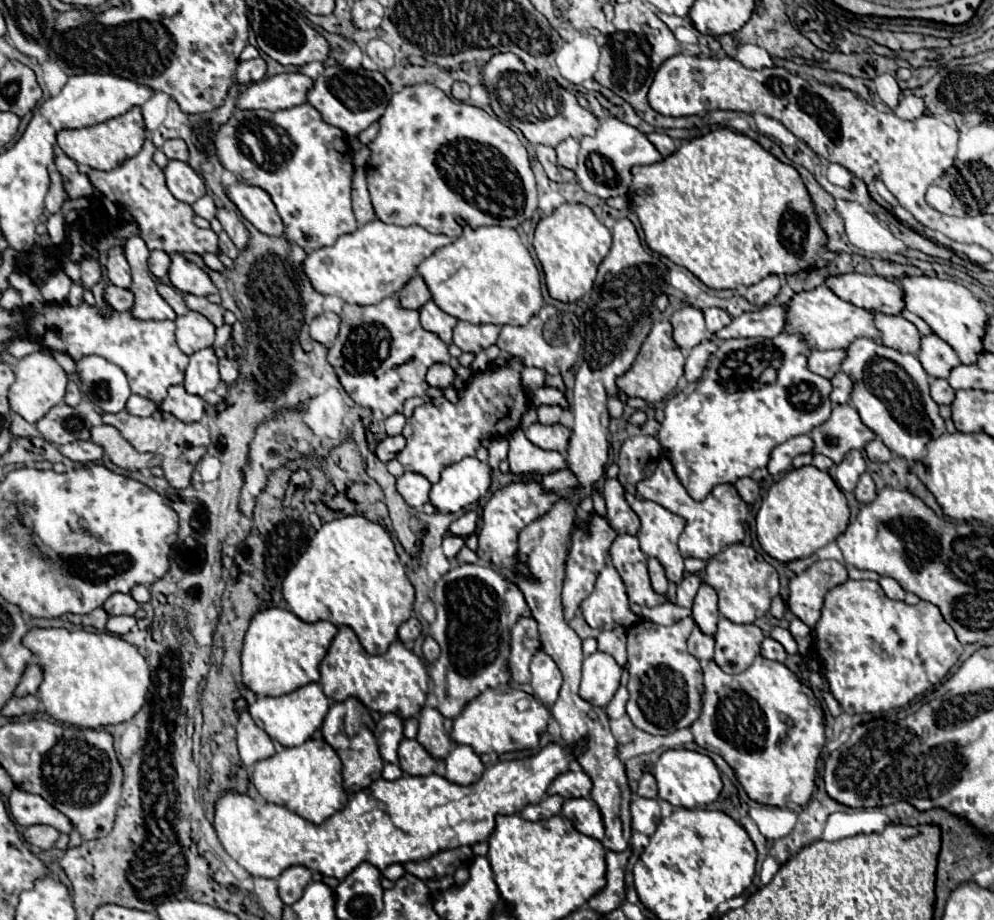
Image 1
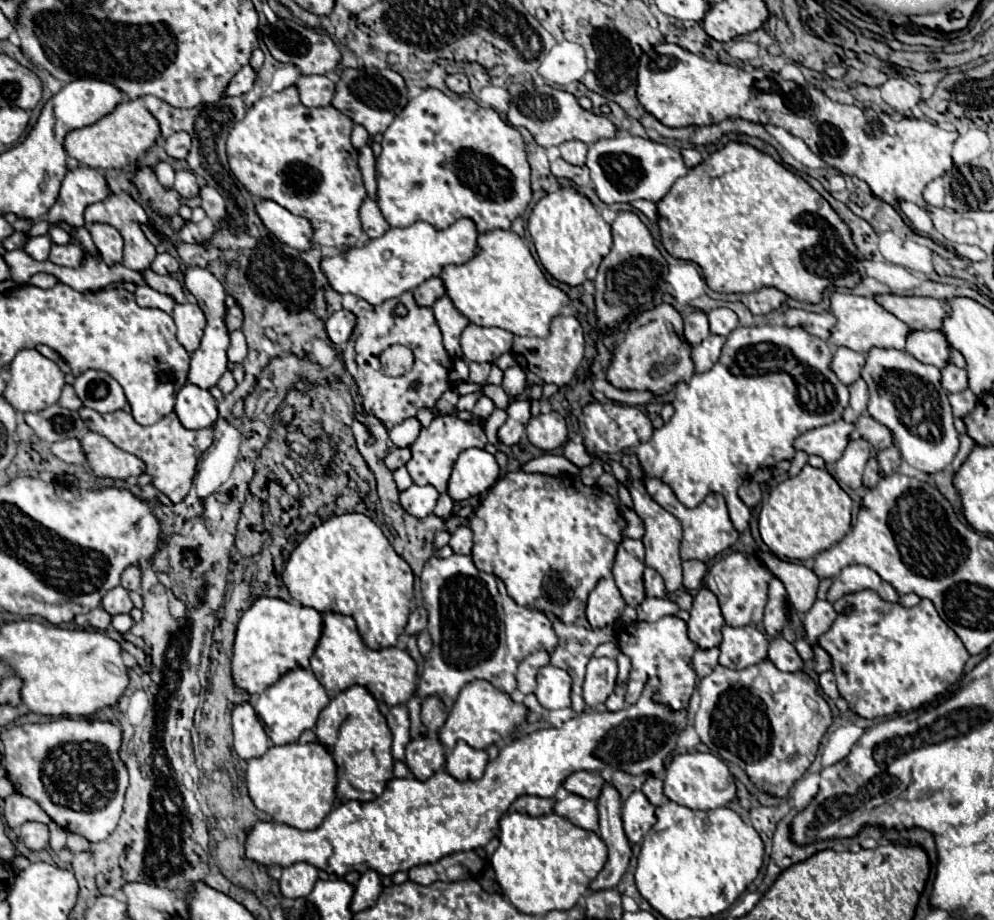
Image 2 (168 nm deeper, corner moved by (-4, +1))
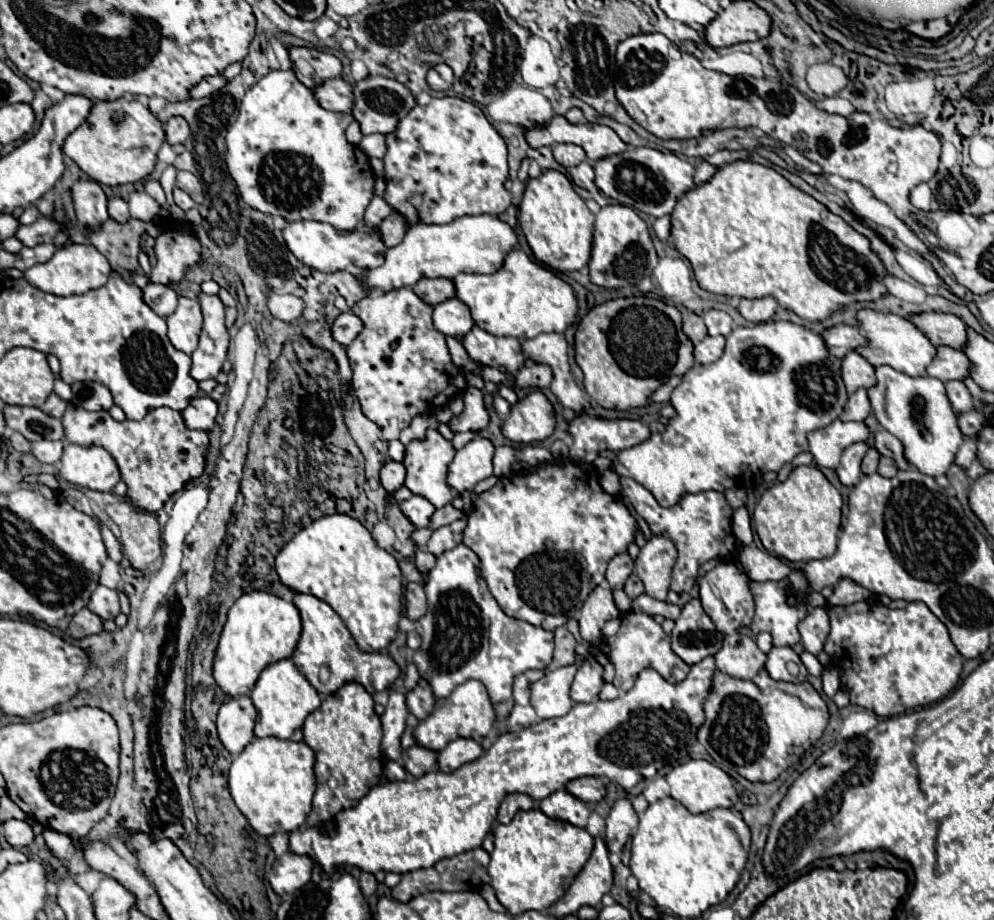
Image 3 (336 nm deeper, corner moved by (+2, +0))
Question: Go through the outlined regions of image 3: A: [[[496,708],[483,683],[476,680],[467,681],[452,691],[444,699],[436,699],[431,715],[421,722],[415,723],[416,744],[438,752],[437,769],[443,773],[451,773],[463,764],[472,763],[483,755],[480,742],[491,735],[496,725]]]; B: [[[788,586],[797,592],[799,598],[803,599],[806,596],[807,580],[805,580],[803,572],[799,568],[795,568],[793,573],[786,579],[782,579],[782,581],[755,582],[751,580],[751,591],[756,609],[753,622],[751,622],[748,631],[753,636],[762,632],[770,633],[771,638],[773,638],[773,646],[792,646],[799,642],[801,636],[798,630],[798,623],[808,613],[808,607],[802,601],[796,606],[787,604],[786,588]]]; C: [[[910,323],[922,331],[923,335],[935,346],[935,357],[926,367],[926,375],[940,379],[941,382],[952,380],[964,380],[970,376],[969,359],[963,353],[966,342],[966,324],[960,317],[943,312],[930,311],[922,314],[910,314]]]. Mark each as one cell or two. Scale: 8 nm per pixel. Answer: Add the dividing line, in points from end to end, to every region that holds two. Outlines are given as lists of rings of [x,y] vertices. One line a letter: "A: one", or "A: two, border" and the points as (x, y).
A: two, border (479, 742), (472, 738), (459, 737), (451, 740), (438, 752)
B: one
C: two, border (935, 346), (948, 345), (961, 350)

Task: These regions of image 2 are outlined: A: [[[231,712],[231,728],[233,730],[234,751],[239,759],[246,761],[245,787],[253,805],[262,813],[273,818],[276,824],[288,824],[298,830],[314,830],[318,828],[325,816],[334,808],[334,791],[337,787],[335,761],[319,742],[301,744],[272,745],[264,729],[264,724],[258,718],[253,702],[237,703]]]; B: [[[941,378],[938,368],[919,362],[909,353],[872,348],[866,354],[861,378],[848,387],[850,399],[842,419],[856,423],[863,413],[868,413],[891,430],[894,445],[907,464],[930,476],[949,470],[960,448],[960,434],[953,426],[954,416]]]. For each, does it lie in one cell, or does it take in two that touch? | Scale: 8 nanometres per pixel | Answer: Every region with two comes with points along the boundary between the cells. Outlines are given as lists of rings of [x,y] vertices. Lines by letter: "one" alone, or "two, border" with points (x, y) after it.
A: two, border (272, 745), (261, 755), (245, 760)
B: two, border (862, 378), (867, 386), (869, 395), (866, 412)

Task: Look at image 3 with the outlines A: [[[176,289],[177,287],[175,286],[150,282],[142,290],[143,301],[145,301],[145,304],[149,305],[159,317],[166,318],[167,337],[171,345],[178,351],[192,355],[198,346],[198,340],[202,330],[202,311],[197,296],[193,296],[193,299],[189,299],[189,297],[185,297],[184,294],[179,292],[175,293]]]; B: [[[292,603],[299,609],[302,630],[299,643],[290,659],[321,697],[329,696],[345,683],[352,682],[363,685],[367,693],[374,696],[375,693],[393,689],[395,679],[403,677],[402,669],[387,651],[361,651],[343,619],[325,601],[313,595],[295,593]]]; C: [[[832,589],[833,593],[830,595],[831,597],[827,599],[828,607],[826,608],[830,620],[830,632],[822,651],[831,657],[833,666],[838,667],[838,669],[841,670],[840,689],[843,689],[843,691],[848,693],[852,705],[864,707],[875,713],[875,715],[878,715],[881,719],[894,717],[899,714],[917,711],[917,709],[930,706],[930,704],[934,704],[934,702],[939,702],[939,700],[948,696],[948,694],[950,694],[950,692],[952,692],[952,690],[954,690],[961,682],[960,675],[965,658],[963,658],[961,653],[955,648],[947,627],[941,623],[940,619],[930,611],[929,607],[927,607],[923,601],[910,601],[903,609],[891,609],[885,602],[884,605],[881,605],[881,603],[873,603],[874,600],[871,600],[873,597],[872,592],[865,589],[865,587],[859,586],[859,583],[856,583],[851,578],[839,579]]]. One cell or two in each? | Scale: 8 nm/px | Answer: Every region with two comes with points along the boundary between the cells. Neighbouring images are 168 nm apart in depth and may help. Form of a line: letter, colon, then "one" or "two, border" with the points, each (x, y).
A: two, border (181, 294), (177, 299), (177, 305), (174, 310), (165, 317)
B: one
C: two, border (871, 600), (853, 602), (847, 605), (828, 606)

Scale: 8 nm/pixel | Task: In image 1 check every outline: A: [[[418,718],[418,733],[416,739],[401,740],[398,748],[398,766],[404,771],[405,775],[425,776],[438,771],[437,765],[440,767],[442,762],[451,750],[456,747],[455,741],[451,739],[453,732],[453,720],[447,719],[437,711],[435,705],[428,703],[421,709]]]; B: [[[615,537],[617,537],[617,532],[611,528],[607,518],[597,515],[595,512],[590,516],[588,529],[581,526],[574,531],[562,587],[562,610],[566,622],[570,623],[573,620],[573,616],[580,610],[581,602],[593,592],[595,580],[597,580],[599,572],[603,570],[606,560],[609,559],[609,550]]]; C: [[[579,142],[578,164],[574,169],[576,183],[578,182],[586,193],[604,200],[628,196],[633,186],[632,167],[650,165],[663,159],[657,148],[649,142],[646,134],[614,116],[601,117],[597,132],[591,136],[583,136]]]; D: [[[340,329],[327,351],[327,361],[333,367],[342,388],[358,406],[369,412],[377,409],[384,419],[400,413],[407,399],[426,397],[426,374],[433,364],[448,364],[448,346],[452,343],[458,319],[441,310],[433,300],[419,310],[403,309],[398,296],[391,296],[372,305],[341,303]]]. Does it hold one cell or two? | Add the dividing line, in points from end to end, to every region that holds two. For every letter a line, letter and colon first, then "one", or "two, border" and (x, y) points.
A: two, border (416, 739), (435, 759), (440, 761)
B: one
C: one
D: two, border (419, 310), (420, 324), (447, 346)

